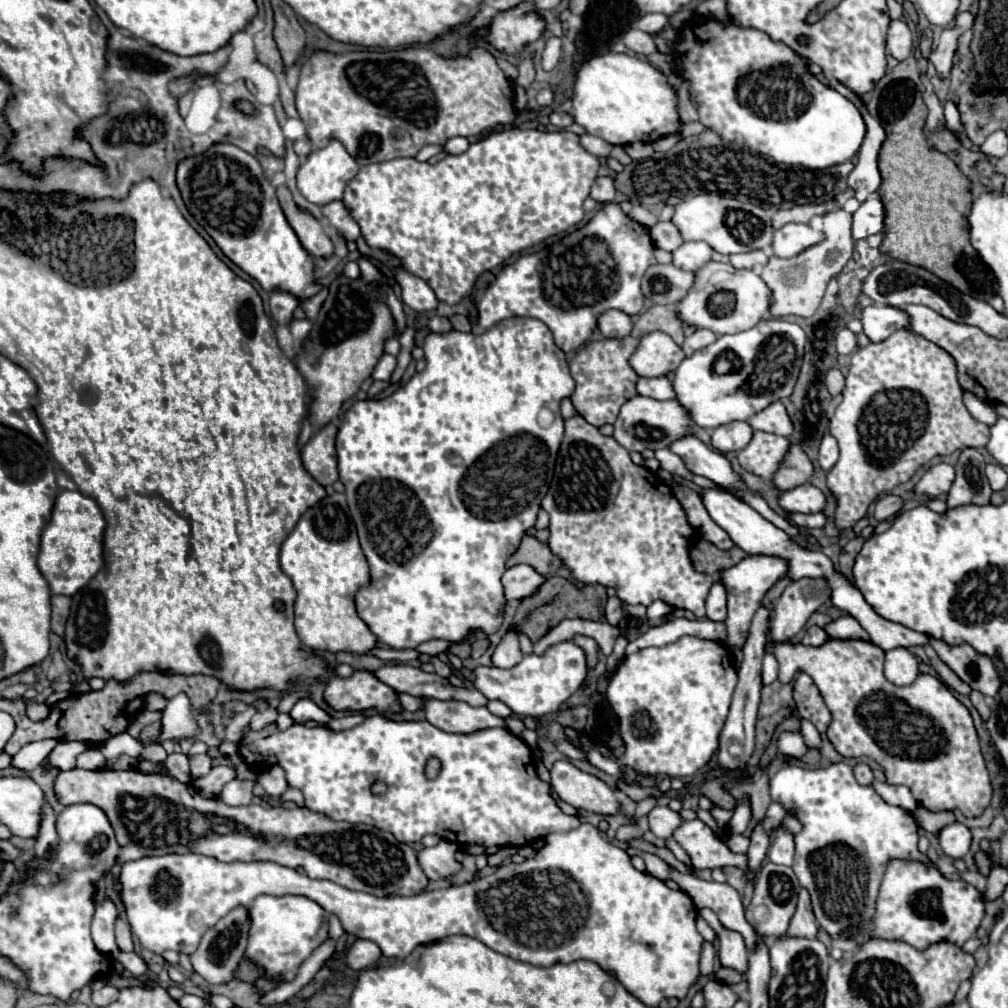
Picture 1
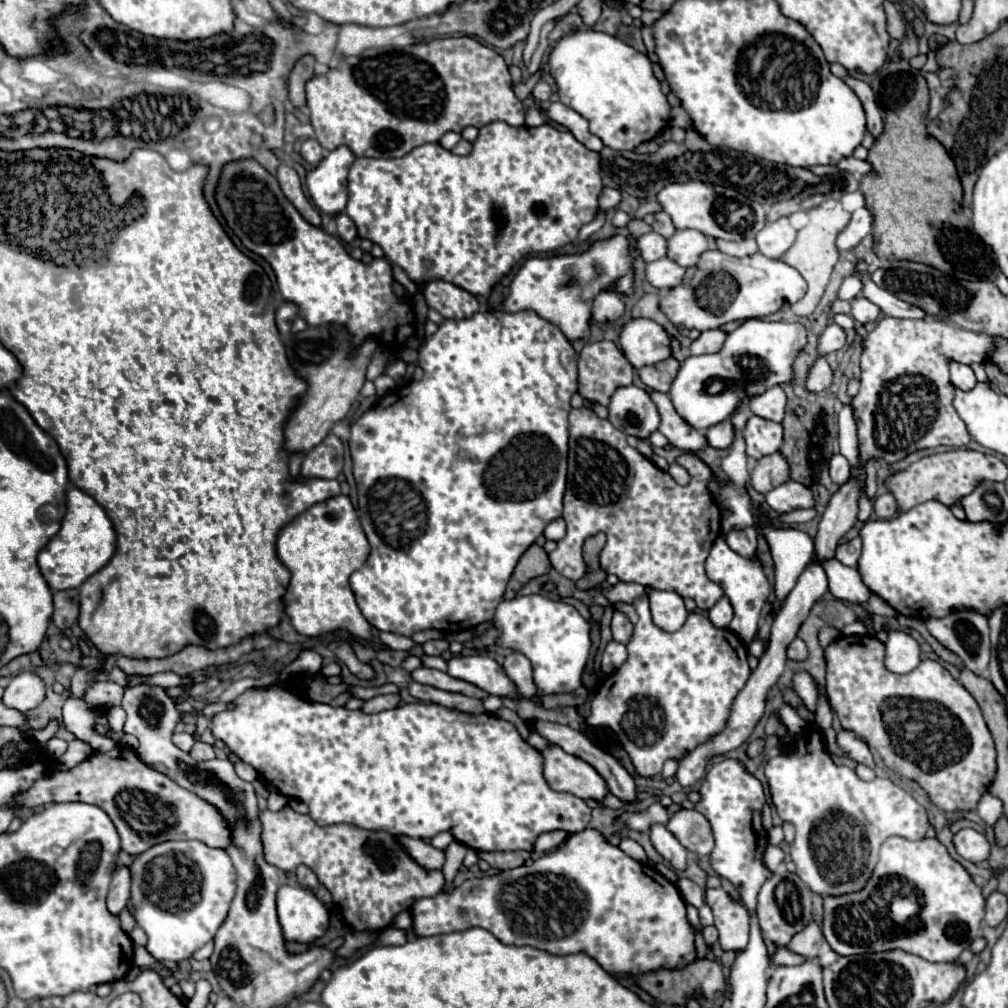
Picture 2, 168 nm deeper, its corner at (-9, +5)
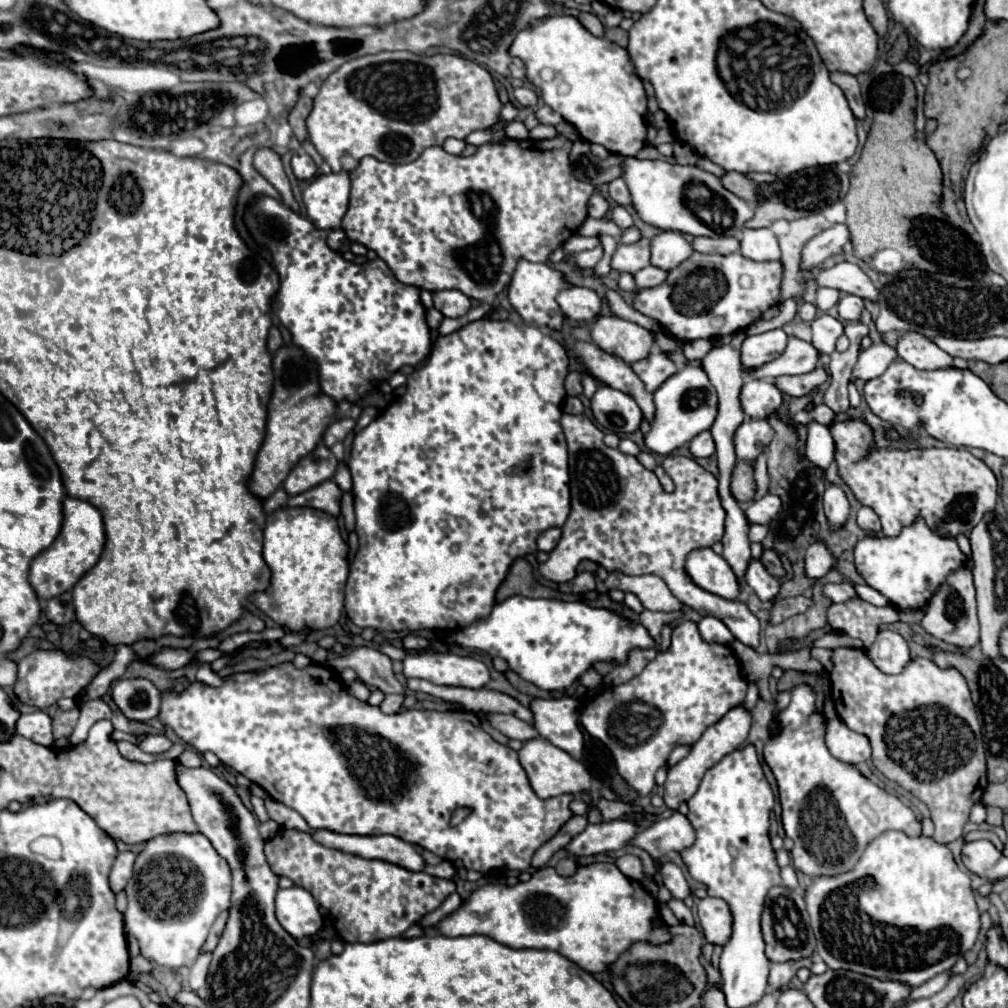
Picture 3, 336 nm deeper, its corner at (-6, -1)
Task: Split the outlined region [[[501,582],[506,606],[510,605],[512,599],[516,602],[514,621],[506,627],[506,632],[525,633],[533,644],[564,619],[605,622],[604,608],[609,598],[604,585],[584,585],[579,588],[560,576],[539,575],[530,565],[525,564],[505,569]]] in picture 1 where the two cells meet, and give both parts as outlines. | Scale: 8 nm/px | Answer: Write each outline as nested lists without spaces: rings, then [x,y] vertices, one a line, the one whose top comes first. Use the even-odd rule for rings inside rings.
[[[520,564],[505,569],[501,582],[506,606],[510,605],[512,599],[518,603],[525,597],[530,597],[544,581],[546,577],[536,573],[530,565]]]
[[[560,576],[546,577],[546,581],[538,587],[533,595],[516,603],[514,621],[506,627],[506,632],[525,633],[535,644],[564,619],[605,622],[604,608],[607,599],[609,599],[606,588],[604,585],[599,584],[584,585],[579,588],[575,583],[571,583]]]

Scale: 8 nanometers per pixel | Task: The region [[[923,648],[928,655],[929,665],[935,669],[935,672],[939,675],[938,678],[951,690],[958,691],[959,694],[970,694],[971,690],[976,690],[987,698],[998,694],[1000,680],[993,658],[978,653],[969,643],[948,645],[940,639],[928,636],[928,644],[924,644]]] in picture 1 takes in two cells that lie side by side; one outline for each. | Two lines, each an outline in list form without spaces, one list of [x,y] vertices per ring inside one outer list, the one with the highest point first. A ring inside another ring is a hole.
[[[928,636],[928,644],[971,690],[980,691],[987,698],[998,694],[1000,680],[993,658],[978,653],[969,643],[948,645],[940,639]]]
[[[924,644],[923,648],[926,655],[928,655],[927,657],[930,661],[929,665],[935,669],[935,672],[939,675],[938,678],[941,679],[948,688],[951,688],[953,691],[958,691],[959,694],[970,694],[971,687],[962,681],[962,679],[959,679],[958,675],[954,674],[954,671],[952,671],[944,661],[940,660],[936,651],[934,651],[929,644]]]

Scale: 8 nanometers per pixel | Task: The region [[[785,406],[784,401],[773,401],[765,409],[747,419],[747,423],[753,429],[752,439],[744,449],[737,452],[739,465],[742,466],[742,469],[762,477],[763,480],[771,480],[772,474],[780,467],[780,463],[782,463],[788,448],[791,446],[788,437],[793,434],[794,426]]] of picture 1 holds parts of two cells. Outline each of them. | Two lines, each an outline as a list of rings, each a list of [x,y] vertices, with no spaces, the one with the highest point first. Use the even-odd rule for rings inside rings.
[[[773,401],[765,409],[747,419],[747,423],[753,430],[767,431],[788,438],[793,434],[794,426],[785,406],[784,401]]]
[[[753,430],[750,443],[737,452],[739,465],[748,473],[762,477],[763,480],[771,480],[790,446],[787,437]]]

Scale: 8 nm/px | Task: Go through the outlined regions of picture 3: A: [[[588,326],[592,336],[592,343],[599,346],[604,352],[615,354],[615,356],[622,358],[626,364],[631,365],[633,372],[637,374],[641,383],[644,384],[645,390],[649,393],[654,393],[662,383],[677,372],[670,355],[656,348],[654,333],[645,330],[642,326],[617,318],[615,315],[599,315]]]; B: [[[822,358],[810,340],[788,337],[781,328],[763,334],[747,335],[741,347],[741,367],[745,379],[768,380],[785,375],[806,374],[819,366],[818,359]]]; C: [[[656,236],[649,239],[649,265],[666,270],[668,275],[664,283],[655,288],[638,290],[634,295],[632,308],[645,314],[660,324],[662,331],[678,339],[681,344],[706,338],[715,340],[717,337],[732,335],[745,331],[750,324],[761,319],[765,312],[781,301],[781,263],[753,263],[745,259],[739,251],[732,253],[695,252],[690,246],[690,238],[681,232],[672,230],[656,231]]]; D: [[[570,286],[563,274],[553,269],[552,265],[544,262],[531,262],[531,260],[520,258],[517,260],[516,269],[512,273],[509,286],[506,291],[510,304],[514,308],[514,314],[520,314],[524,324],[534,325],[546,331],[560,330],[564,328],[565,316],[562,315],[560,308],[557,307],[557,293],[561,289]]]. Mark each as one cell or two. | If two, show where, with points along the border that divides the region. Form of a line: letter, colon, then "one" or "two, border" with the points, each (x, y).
A: two, border (655, 348), (643, 357), (631, 365)
B: two, border (788, 337), (786, 339), (786, 346), (777, 357), (755, 367), (742, 368)
C: two, border (694, 252), (680, 262), (667, 271)
D: one

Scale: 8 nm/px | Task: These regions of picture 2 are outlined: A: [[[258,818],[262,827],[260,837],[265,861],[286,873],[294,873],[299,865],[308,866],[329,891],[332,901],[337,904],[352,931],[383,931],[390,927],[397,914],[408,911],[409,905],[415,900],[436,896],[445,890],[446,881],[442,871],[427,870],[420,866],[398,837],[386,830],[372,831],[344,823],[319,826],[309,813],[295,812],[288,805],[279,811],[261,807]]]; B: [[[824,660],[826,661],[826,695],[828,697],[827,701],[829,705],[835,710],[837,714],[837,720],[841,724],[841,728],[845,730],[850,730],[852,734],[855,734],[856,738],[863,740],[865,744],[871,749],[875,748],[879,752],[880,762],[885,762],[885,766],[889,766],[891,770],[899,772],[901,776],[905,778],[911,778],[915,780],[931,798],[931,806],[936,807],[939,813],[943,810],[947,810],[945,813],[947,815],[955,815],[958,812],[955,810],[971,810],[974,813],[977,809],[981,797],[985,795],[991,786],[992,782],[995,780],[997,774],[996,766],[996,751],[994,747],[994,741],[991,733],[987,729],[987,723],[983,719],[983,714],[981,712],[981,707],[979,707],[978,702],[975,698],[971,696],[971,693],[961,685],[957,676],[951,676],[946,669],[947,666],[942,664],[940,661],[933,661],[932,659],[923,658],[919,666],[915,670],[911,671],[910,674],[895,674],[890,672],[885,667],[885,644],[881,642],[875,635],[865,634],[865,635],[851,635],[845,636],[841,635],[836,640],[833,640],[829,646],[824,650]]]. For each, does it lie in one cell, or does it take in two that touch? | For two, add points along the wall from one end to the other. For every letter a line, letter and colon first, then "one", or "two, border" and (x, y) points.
A: one
B: one

